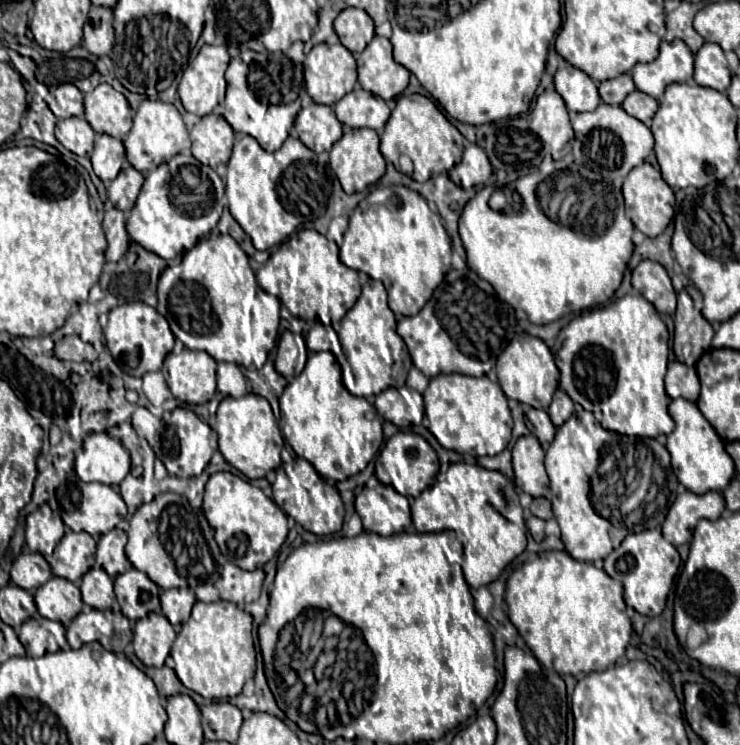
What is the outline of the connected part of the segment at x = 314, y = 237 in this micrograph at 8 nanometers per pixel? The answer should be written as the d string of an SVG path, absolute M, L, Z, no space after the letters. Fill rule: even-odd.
M299 230L279 245L269 260L256 272L260 288L277 296L281 304L297 318L305 322L333 322L333 312L327 310L329 298L335 292L337 320L347 312L359 298L361 286L359 275L339 260L339 248L317 230Z

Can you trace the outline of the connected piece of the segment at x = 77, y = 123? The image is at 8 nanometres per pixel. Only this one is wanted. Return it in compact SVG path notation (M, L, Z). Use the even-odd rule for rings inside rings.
M65 118L57 122L57 140L77 156L89 156L93 150L93 128L85 118Z

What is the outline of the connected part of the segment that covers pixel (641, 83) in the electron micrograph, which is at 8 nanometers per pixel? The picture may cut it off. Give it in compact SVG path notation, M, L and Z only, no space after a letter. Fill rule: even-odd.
M681 40L667 42L659 46L659 56L653 62L637 64L631 70L637 90L661 98L667 84L691 82L693 78L693 54Z

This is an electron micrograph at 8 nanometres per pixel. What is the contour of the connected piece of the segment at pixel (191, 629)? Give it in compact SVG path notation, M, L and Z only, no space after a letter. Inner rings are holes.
M195 602L191 618L173 642L171 656L175 660L175 674L189 690L207 700L233 698L243 684L255 676L255 646L253 646L253 616L239 610L235 604Z

